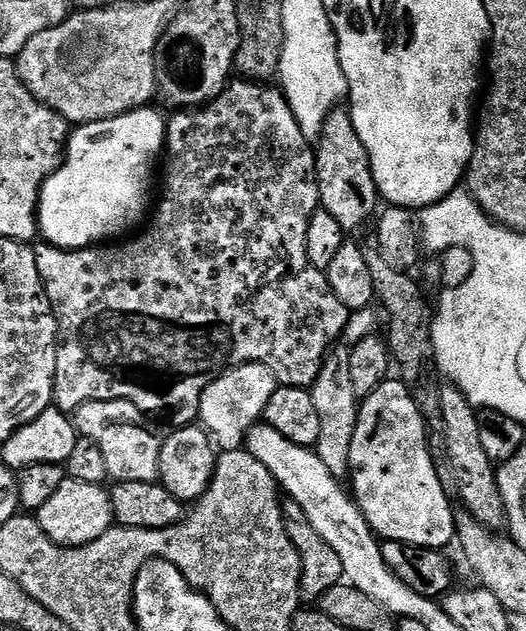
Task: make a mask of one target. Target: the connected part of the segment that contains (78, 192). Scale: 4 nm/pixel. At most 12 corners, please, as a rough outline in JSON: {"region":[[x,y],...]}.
{"region":[[167,117],[79,125],[37,198],[48,244],[87,249],[146,220]]}

